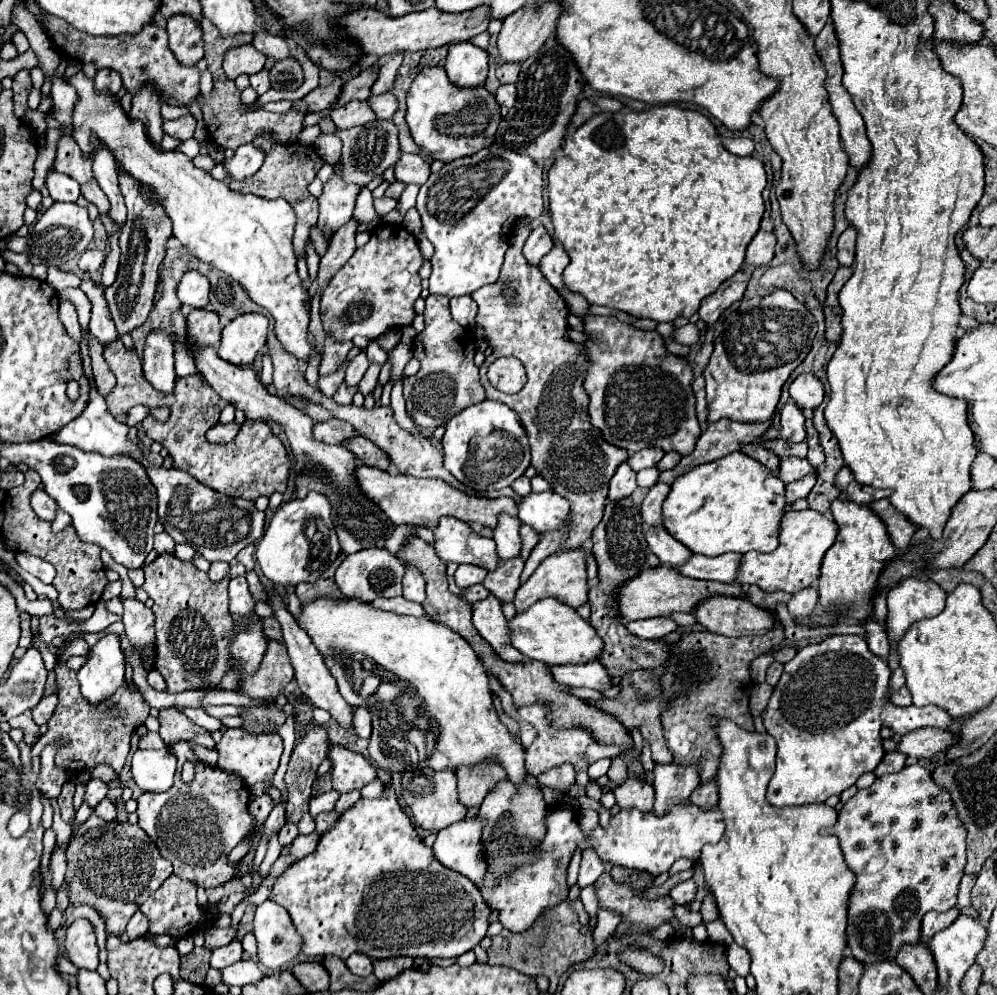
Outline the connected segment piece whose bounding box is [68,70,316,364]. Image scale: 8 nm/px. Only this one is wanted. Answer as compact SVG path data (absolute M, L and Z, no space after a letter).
M82 70L76 72L68 84L78 92L72 116L72 138L84 156L94 154L94 144L90 142L94 134L108 150L114 152L118 170L130 174L142 186L146 198L154 194L156 202L172 220L172 236L180 240L192 256L214 264L246 288L248 296L256 304L264 306L276 320L274 334L282 342L284 350L308 364L316 354L316 346L308 340L310 294L302 286L292 250L296 224L292 206L280 198L266 200L254 194L238 194L230 190L226 182L218 182L210 174L198 170L182 152L152 146L146 126L140 120L130 120L122 110L120 100L108 90L98 92L94 88L94 80L86 78Z

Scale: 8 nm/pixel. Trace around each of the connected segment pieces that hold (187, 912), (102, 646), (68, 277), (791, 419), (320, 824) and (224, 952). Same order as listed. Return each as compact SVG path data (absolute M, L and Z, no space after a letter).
M174 874L164 880L164 884L140 906L140 910L148 916L148 920L150 920L150 930L148 932L154 934L154 936L168 934L172 938L184 938L184 936L190 936L194 932L200 932L206 924L210 924L214 920L214 916L208 910L204 912L198 906L196 884L184 882Z
M106 634L92 646L86 664L78 670L78 682L90 704L112 696L124 682L124 654L116 634Z
M50 266L50 268L48 268L48 278L46 278L46 282L48 282L54 290L58 290L58 292L62 292L62 290L68 288L68 286L74 286L74 288L80 286L80 278L78 278L76 274L64 272L64 270L56 268L56 266Z
M786 404L780 412L780 438L788 442L802 442L806 438L804 432L804 416L796 404Z
M322 812L314 818L314 824L316 824L316 832L318 834L324 834L326 830L332 828L332 824L338 820L338 814L336 812Z
M236 940L236 942L228 944L228 946L216 948L212 952L212 956L210 956L210 966L216 968L216 970L222 970L222 968L226 968L226 966L242 960L242 956L244 956L242 944L240 944L240 940Z

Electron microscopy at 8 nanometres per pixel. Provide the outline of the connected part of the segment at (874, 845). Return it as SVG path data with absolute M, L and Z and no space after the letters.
M904 766L900 772L896 774L888 774L888 776L882 776L882 778L876 778L876 782L866 788L866 790L858 790L838 812L838 822L834 826L834 834L838 836L840 840L840 848L844 852L844 858L846 858L846 864L848 868L856 874L856 886L852 890L852 898L850 898L850 910L848 910L848 948L852 952L852 956L856 960L860 960L864 966L868 964L874 964L874 962L884 962L884 960L894 960L898 950L904 946L904 944L916 944L920 942L920 922L924 918L926 912L934 910L934 912L944 912L944 910L950 910L956 906L956 896L958 896L958 884L960 884L960 878L964 876L964 866L966 866L966 828L962 826L958 814L956 814L956 808L952 804L952 798L948 794L948 790L940 788L930 772L922 766Z

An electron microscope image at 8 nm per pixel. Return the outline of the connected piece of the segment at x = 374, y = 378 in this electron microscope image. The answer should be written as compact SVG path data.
M370 364L370 368L366 370L362 382L358 384L358 390L360 390L364 396L374 390L374 386L376 386L376 382L378 382L378 374L380 374L380 364Z

